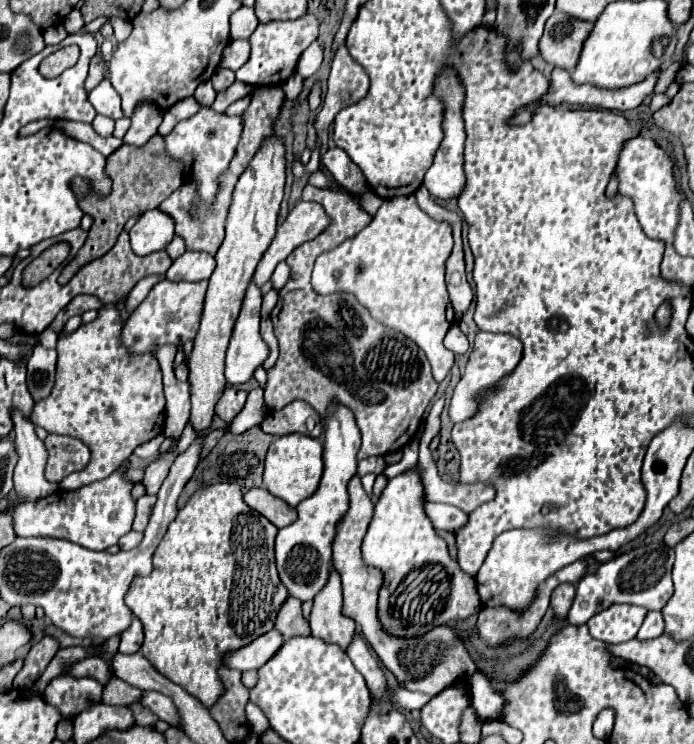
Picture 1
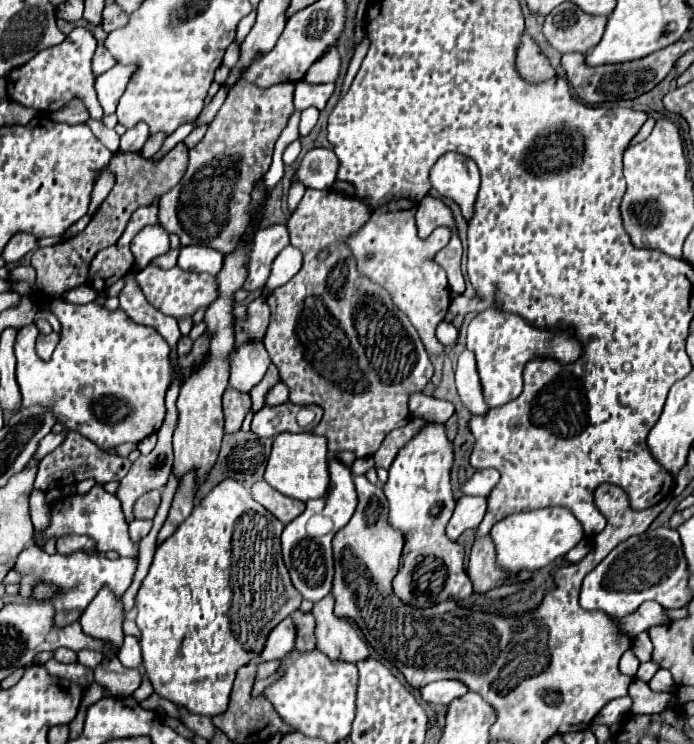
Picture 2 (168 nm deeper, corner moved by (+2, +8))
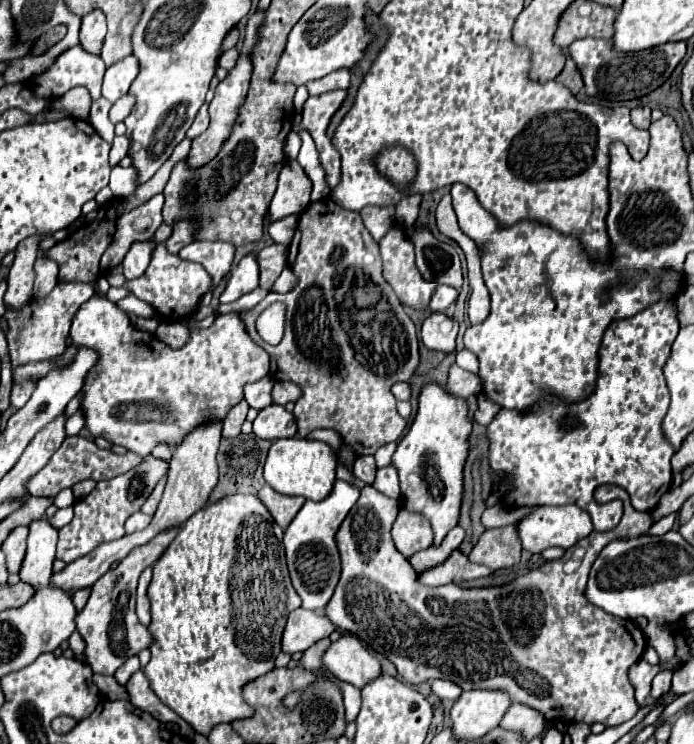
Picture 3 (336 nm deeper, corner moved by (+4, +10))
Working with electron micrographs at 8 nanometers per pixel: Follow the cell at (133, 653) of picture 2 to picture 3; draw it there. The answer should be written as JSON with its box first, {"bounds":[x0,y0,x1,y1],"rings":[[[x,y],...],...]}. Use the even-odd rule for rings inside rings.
{"bounds":[114,655,140,685],"rings":[[[132,655],[132,657],[128,657],[128,659],[124,661],[124,665],[114,673],[114,677],[118,679],[118,683],[126,685],[128,677],[130,677],[134,671],[138,671],[138,669],[140,669],[140,661],[138,661],[138,657],[136,657],[136,655]]]}

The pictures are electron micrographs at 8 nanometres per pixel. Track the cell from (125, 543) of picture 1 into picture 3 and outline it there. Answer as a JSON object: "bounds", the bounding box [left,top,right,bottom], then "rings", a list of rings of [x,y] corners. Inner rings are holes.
{"bounds":[126,513,150,533],"rings":[[[134,513],[128,521],[126,521],[126,533],[136,533],[136,531],[142,531],[146,529],[150,523],[150,517],[144,515],[144,513]]]}

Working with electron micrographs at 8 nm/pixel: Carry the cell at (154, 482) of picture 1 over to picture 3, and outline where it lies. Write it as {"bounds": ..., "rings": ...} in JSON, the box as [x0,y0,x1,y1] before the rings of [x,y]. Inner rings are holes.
{"bounds":[56,455,168,563],"rings":[[[146,455],[144,461],[140,465],[136,465],[134,469],[130,469],[128,473],[118,475],[108,481],[100,481],[90,495],[86,495],[84,499],[74,503],[72,521],[58,531],[56,557],[62,559],[64,563],[72,563],[78,557],[84,557],[90,551],[94,551],[100,543],[124,537],[124,521],[132,513],[140,511],[142,503],[148,499],[148,495],[152,493],[156,483],[166,473],[168,473],[168,463],[164,459],[158,459],[154,455]]]}

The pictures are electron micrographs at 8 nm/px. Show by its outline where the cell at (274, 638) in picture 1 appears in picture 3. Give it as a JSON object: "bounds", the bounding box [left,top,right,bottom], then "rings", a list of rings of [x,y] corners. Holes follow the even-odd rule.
{"bounds":[282,607,334,655],"rings":[[[300,607],[288,615],[282,633],[282,651],[290,655],[296,651],[304,651],[308,649],[308,645],[312,645],[312,641],[328,637],[332,631],[334,625],[326,615]]]}

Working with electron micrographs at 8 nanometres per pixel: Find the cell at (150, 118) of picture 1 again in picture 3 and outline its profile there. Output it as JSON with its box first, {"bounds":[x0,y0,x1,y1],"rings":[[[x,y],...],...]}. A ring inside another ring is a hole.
{"bounds":[110,135,130,167],"rings":[[[126,135],[114,137],[112,151],[110,151],[110,167],[116,167],[128,155],[128,149],[130,149],[130,141]]]}

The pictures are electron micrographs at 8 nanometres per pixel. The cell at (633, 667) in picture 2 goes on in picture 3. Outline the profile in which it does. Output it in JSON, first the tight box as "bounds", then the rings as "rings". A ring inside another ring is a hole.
{"bounds":[628,659,660,707],"rings":[[[644,659],[636,661],[630,669],[628,669],[628,679],[630,683],[634,685],[636,689],[636,701],[640,707],[644,707],[644,701],[646,701],[646,695],[650,693],[650,683],[652,683],[652,677],[660,671],[658,665],[648,665]]]}

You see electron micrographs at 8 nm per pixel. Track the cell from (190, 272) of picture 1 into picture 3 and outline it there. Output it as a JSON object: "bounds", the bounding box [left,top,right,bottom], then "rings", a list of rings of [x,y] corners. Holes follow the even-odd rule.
{"bounds":[178,241,234,285],"rings":[[[192,241],[178,253],[184,261],[200,263],[208,273],[212,273],[214,285],[230,271],[234,259],[234,245],[224,241]]]}

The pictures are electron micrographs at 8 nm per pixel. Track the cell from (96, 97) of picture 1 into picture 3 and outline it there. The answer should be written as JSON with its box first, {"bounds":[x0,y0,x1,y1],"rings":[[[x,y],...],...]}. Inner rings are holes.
{"bounds":[102,55,138,103],"rings":[[[134,55],[124,57],[124,61],[114,63],[112,67],[106,69],[104,83],[102,83],[102,97],[108,99],[110,103],[118,101],[122,95],[128,93],[130,83],[138,75],[138,61]]]}

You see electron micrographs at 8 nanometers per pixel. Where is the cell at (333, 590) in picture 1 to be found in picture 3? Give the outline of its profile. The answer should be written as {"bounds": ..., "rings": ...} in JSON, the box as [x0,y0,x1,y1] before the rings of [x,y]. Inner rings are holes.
{"bounds":[322,633,380,687],"rings":[[[344,633],[338,641],[330,643],[322,655],[322,663],[338,679],[352,683],[354,687],[366,685],[380,673],[376,657],[350,633]]]}

